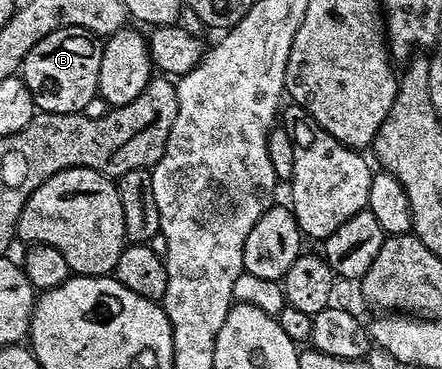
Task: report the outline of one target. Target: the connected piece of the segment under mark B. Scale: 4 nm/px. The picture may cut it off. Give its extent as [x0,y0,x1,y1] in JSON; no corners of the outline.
[20,28,102,114]

